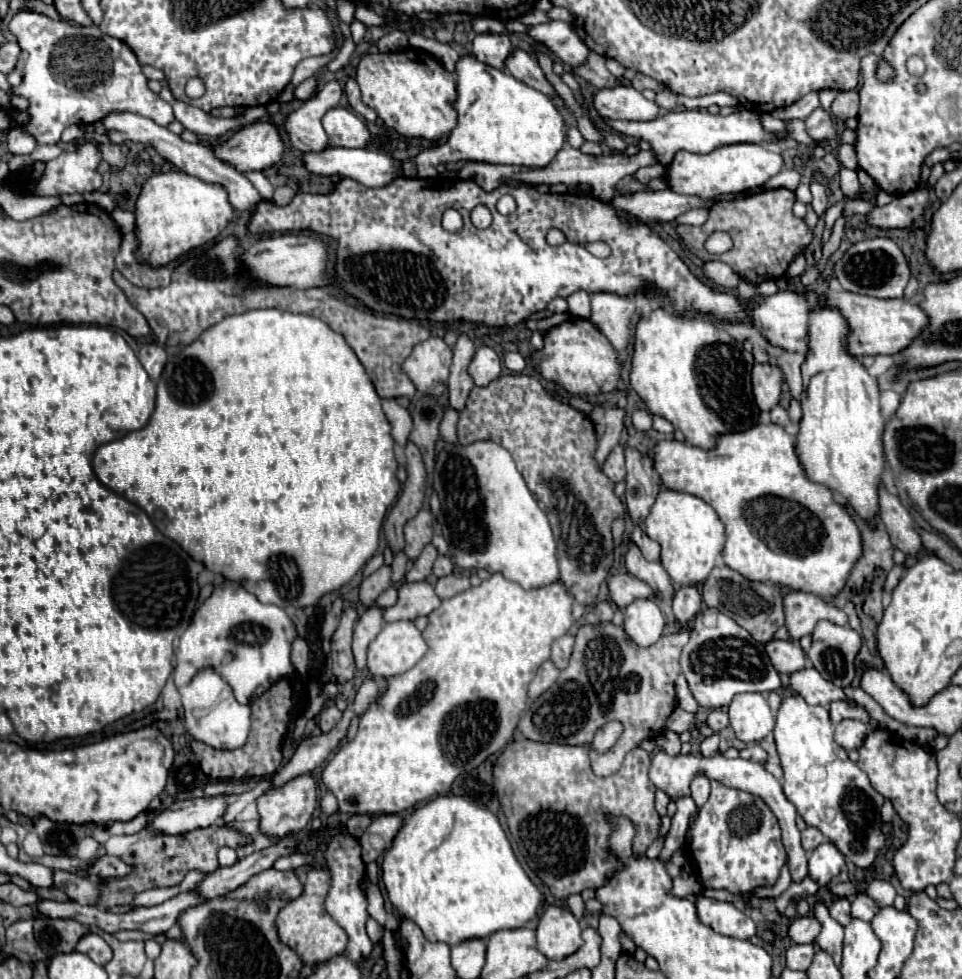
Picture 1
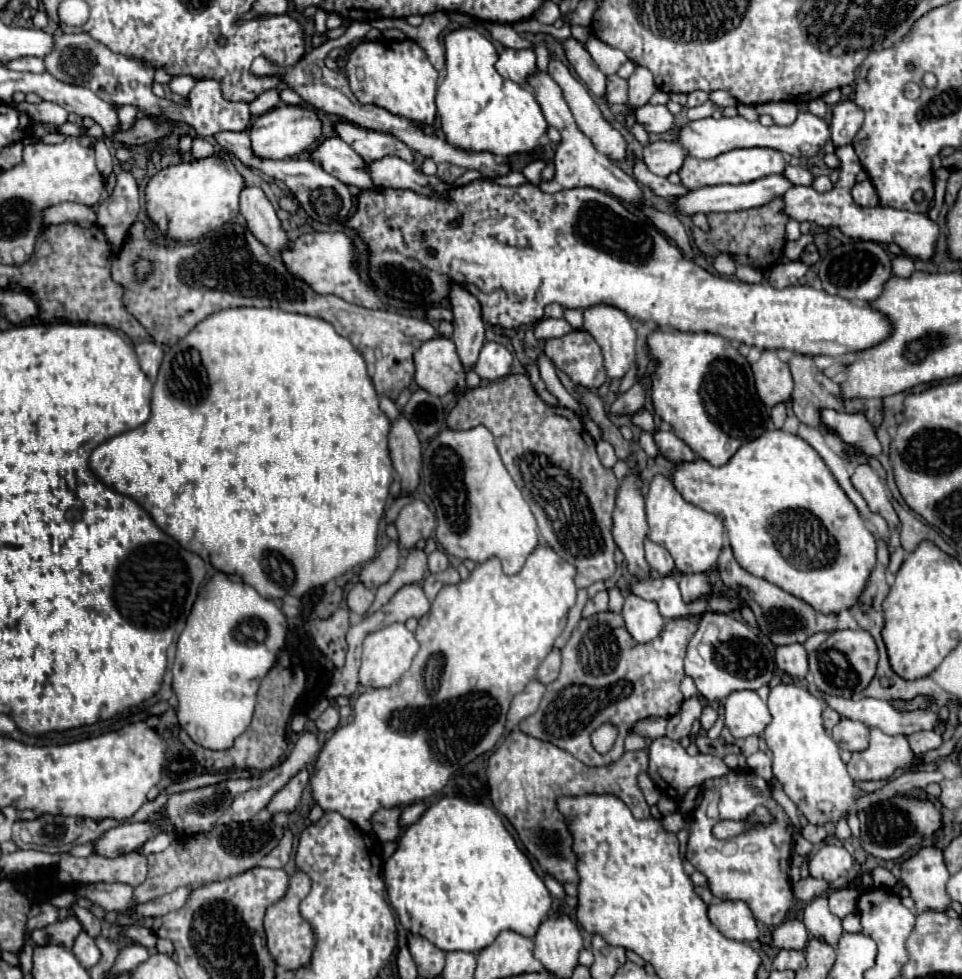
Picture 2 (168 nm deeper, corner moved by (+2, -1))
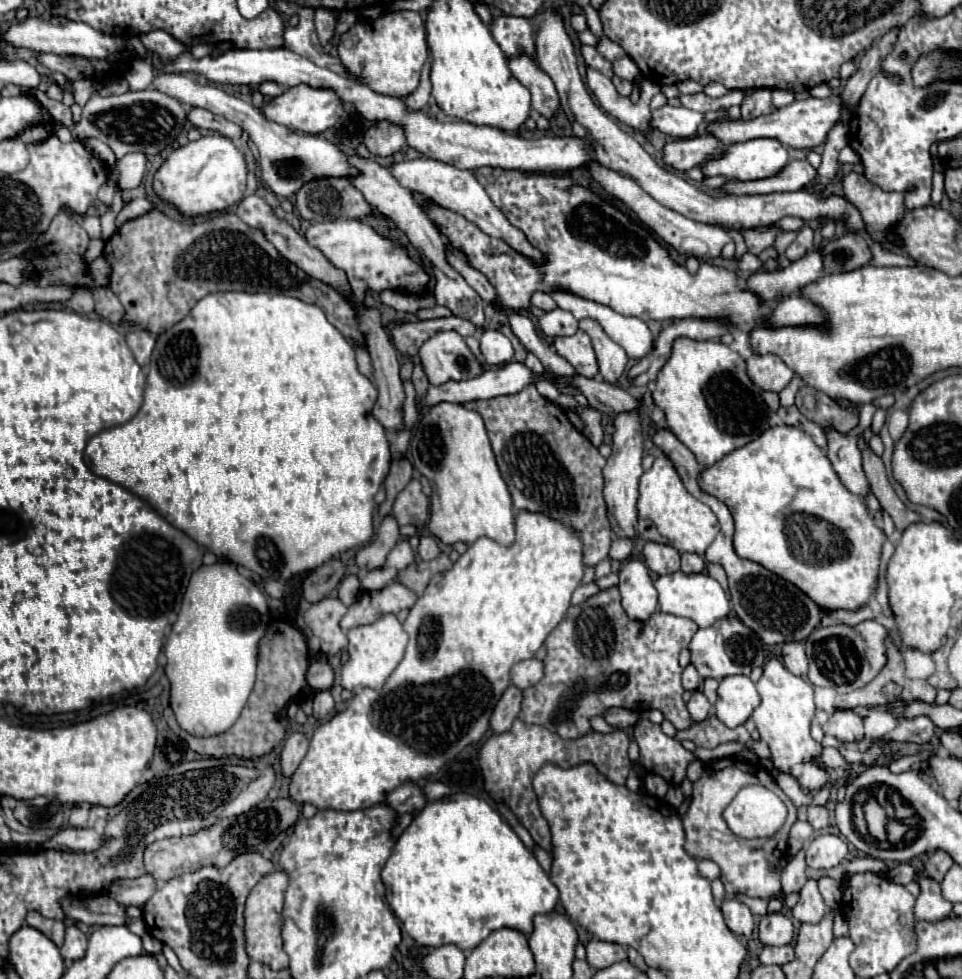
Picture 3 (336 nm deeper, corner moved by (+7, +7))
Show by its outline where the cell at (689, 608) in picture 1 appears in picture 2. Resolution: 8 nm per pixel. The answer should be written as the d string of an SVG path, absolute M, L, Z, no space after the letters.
M679 574L679 588L685 602L693 602L711 590L705 574Z

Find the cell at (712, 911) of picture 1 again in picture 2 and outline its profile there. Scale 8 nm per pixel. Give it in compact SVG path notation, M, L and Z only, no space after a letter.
M723 900L709 906L711 924L727 938L739 942L753 942L759 936L755 918L745 902Z

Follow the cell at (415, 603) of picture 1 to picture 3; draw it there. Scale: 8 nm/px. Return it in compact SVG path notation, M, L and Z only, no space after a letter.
M392 582L390 586L374 592L364 592L358 602L348 606L346 616L342 618L340 626L342 630L350 630L354 626L372 624L376 622L376 616L384 614L398 614L404 608L412 608L416 602L416 594L402 586L400 582Z

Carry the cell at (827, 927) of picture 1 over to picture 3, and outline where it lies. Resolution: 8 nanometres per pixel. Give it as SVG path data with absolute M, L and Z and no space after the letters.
M810 876L806 878L806 884L800 890L800 900L792 908L792 914L794 914L796 920L810 922L810 924L820 922L822 916L826 914L826 904L822 900L822 894L818 892L818 886L816 886L814 878L810 878Z

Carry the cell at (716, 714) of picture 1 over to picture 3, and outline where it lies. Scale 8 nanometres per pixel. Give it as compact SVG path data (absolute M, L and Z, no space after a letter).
M700 690L696 694L692 694L692 698L688 702L688 712L694 722L700 722L710 714L710 702L706 700L706 696Z

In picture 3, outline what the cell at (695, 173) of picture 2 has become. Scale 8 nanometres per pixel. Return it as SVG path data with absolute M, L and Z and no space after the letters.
M756 138L756 140L738 142L738 144L728 146L726 154L718 160L706 162L702 166L702 172L706 176L724 176L728 180L746 182L746 180L762 180L762 178L776 176L786 164L788 164L788 152L782 142L778 142L776 138Z

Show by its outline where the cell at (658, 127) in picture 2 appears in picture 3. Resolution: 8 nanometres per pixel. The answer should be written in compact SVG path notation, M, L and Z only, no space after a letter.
M662 106L652 112L652 126L674 140L696 136L698 126L704 122L704 114L688 110L684 106Z

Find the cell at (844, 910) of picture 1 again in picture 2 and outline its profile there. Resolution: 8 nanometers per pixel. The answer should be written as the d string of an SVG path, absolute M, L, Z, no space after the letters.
M843 888L843 890L831 890L829 892L829 910L837 916L837 918L845 918L849 912L857 910L857 900L859 894L855 890Z

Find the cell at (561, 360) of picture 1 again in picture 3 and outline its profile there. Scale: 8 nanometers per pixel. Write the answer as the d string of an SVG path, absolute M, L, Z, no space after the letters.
M578 330L574 336L556 338L554 348L562 358L566 358L574 366L576 374L586 376L586 378L594 378L598 374L598 362L594 356L594 348L586 332Z

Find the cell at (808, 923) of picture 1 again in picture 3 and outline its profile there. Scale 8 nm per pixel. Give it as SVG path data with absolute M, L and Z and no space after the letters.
M780 912L766 914L766 916L762 916L760 926L758 926L758 938L766 946L784 946L784 944L792 942L794 926L792 926L790 918L786 918Z

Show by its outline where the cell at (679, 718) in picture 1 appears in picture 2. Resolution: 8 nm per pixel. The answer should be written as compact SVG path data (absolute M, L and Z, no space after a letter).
M645 718L643 722L637 722L637 726L633 730L651 740L661 738L667 732L667 718Z

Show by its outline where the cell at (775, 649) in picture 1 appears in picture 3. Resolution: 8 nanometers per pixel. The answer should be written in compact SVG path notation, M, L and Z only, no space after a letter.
M802 642L784 644L782 646L782 660L784 660L784 666L796 676L804 676L808 672L808 662L806 662L806 654L804 654L804 644Z

